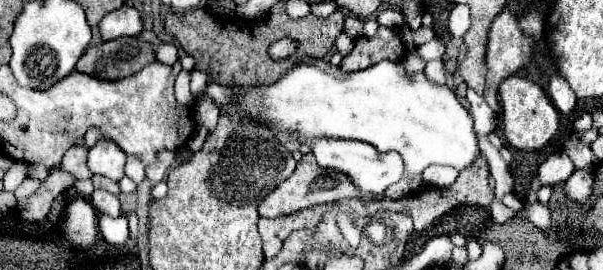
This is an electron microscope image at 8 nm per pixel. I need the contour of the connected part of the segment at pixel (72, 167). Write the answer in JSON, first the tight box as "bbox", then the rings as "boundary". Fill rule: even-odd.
{"bbox":[60,146,94,180],"boundary":[[[72,146],[66,152],[60,168],[66,170],[66,172],[70,172],[72,176],[76,176],[78,180],[80,178],[92,178],[94,174],[86,166],[86,156],[88,156],[88,148],[86,146]]]}

